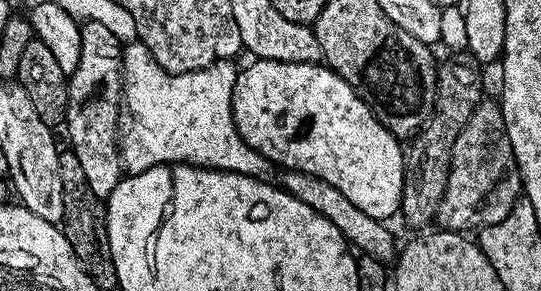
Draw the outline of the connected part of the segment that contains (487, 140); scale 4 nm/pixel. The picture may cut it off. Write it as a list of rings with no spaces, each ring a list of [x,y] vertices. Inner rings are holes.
[[[485,98],[473,110],[467,125],[457,134],[457,142],[453,142],[451,151],[451,173],[447,179],[445,190],[439,207],[437,209],[437,224],[440,229],[449,232],[466,233],[467,228],[478,230],[488,228],[513,210],[513,206],[521,199],[521,181],[519,178],[519,167],[513,154],[513,146],[509,142],[509,134],[505,130],[503,121],[503,109],[498,103],[495,104],[491,98]]]

